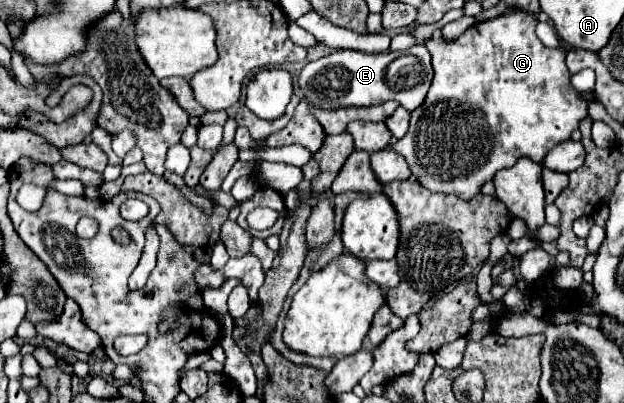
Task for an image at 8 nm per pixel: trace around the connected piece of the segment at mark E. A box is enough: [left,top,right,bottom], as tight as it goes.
[299,45,433,111]

